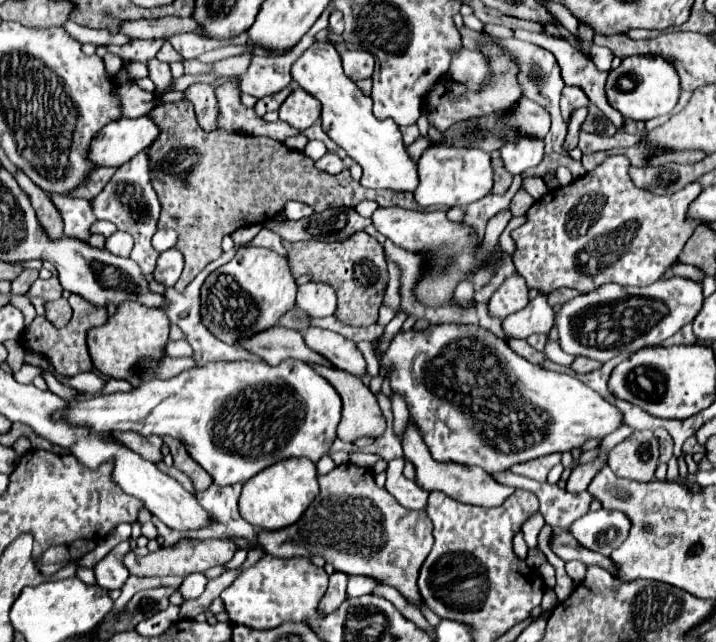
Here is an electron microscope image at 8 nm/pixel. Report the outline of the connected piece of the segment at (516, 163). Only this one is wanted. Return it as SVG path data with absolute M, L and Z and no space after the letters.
M519 140L519 144L507 144L501 158L513 176L521 174L543 160L543 140Z

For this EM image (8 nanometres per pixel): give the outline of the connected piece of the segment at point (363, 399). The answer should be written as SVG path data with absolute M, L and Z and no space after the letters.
M317 364L313 368L335 386L335 390L339 392L339 396L343 400L343 416L341 416L341 422L337 426L337 438L353 444L357 438L363 438L363 436L371 436L371 438L383 436L387 422L383 418L383 412L377 404L375 394L369 390L369 386L365 386L357 376L349 376L347 372L337 370L337 368L327 368L327 366L317 366Z

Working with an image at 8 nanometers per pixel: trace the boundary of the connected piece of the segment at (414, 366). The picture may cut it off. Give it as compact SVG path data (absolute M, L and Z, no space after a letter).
M451 322L451 324L429 326L427 330L417 332L417 334L413 330L411 332L399 332L391 340L389 350L383 356L377 354L377 358L379 358L379 362L383 362L387 372L393 366L391 388L405 396L411 420L423 432L423 440L431 448L431 456L435 456L439 462L459 462L459 464L465 464L465 466L481 466L485 472L493 474L493 472L499 472L499 470L507 470L507 468L511 468L513 464L519 464L519 462L535 460L535 458L541 458L541 456L547 456L547 454L553 454L553 452L567 452L567 450L573 450L573 448L581 448L591 438L603 440L607 434L611 434L611 432L615 432L617 428L623 426L623 414L621 414L621 410L615 404L609 404L607 400L603 400L595 390L587 388L575 376L553 372L553 370L545 370L543 366L535 366L535 364L527 362L525 358L515 354L503 338L495 336L493 332L489 332L489 330L481 328L481 326L465 326L465 324L453 324Z

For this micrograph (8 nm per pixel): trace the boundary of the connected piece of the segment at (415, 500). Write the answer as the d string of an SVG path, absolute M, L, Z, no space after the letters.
M393 458L387 466L387 484L385 488L397 498L397 502L409 510L425 510L429 492L419 488L413 480L407 480L403 476L405 458Z

